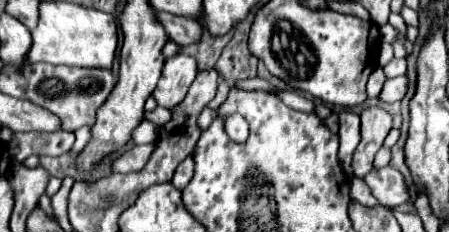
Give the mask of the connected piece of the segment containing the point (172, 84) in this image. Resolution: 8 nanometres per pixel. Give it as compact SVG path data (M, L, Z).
M180 53L180 55L166 59L158 87L152 93L158 105L170 109L180 99L184 99L184 93L188 91L188 85L194 81L196 73L198 73L198 63L190 55Z

